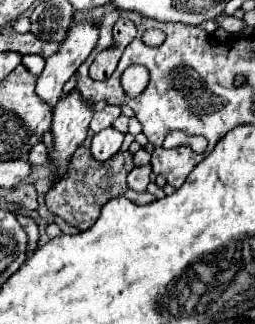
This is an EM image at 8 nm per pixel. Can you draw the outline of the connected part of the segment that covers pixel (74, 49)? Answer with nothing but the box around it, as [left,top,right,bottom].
[37,24,97,108]

